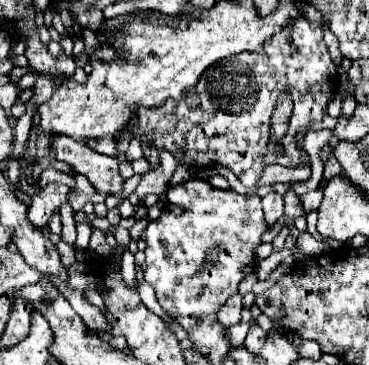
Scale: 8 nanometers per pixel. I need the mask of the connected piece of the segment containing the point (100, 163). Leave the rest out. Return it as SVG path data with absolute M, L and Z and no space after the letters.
M57 138L53 148L57 160L67 162L77 174L83 174L97 192L121 194L125 178L119 174L117 158L99 154L83 142L73 142L73 138Z

